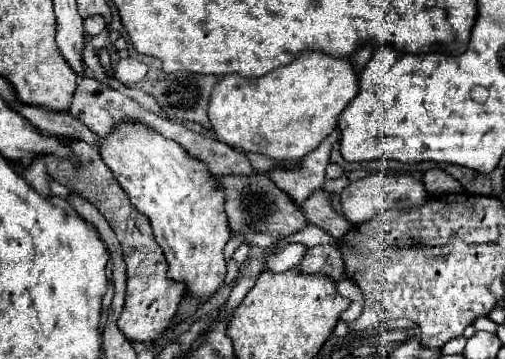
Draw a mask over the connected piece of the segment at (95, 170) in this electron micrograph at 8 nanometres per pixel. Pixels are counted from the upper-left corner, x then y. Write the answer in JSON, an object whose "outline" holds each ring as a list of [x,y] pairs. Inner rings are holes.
{"outline":[[[66,142],[66,146],[82,160],[82,166],[74,168],[74,164],[68,160],[46,158],[48,176],[54,178],[56,182],[68,186],[70,192],[74,192],[74,194],[86,198],[90,204],[94,204],[100,210],[100,214],[108,220],[112,230],[116,232],[116,236],[122,244],[124,262],[128,268],[126,304],[124,304],[124,312],[118,320],[118,328],[130,342],[154,342],[170,326],[170,320],[174,318],[178,304],[184,296],[184,284],[172,282],[166,278],[168,264],[162,254],[162,248],[154,240],[148,218],[132,208],[130,200],[126,198],[124,190],[118,186],[110,168],[102,162],[98,148],[86,146],[84,142]]]}

